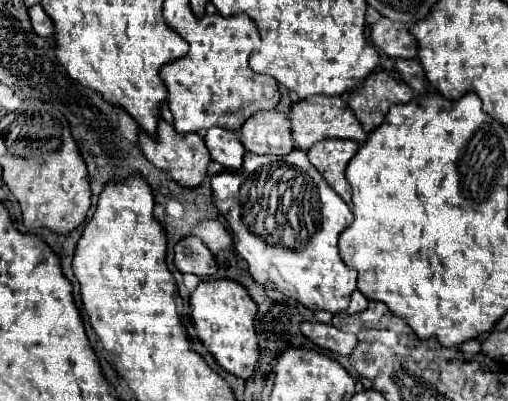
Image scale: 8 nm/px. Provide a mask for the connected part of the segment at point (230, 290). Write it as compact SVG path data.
M203 280L191 292L189 304L197 338L205 344L215 362L233 376L245 380L251 378L255 374L259 358L259 344L255 334L257 304L247 294L247 290L235 280Z

